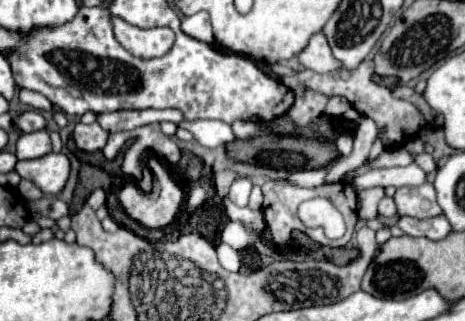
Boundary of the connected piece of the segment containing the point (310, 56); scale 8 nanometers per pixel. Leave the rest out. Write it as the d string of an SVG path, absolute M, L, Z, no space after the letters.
M322 32L314 34L308 42L308 46L298 54L298 62L308 68L308 70L314 70L314 72L332 72L336 70L340 64L336 64L330 48L328 48L328 42L326 42L326 36Z

